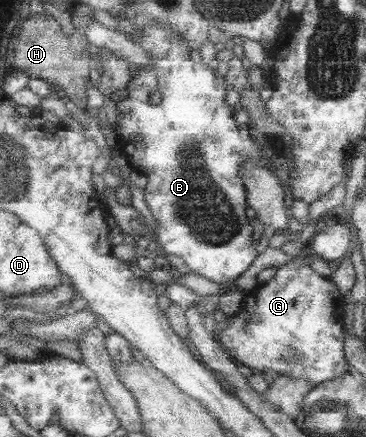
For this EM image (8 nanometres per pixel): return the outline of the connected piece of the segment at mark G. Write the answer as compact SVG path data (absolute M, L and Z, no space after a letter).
M300 256L279 267L268 284L246 289L240 308L216 340L254 374L277 372L294 380L306 379L316 387L349 373L345 356L347 302L329 277L314 272L305 256Z

